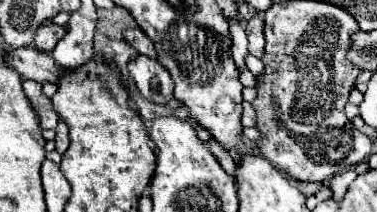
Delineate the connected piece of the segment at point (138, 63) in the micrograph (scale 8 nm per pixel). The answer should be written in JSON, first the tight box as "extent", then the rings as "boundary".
{"extent":[128,54,174,104],"boundary":[[[138,54],[128,62],[128,74],[140,94],[150,102],[166,104],[168,100],[172,100],[174,84],[170,80],[170,74],[166,72],[166,68],[162,68],[162,64],[158,64],[158,60]]]}

